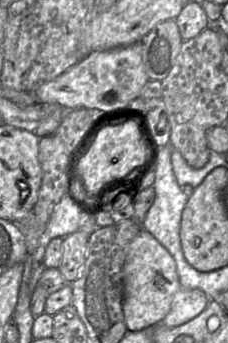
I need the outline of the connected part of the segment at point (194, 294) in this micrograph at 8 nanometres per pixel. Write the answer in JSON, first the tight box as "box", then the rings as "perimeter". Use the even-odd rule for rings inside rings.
{"box":[158,288,209,327],"perimeter":[[[180,288],[174,295],[169,313],[158,324],[166,327],[183,325],[197,317],[206,308],[209,300],[200,289]]]}

